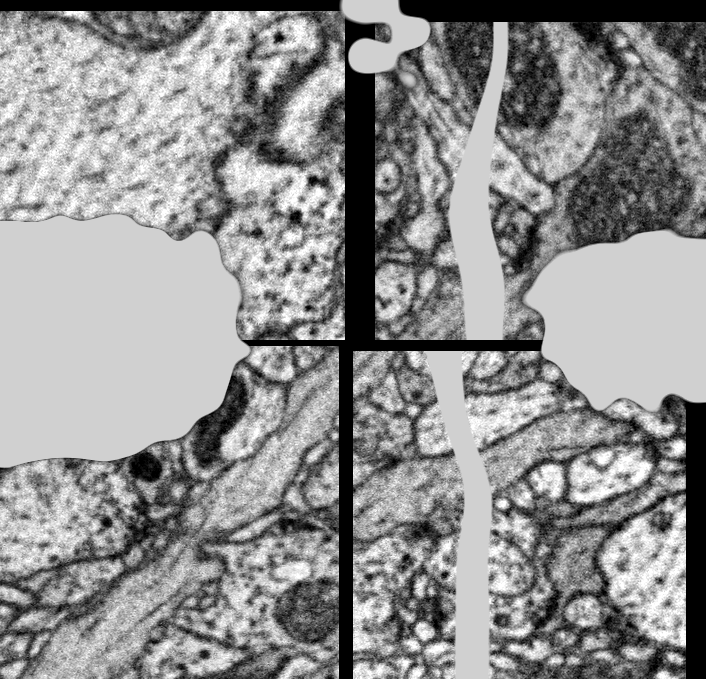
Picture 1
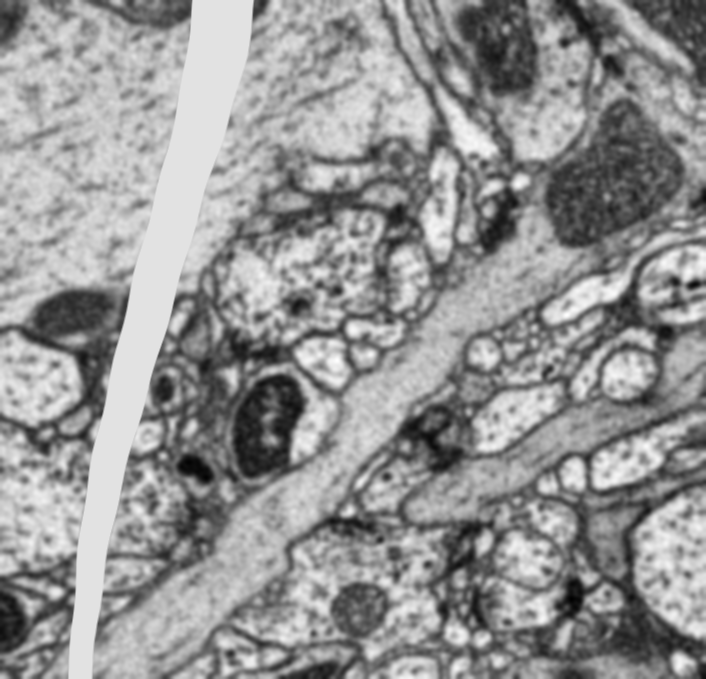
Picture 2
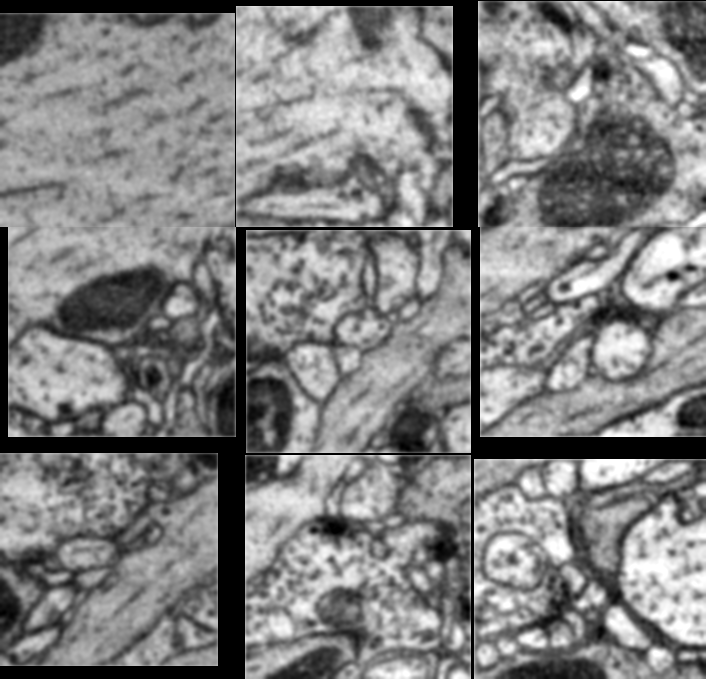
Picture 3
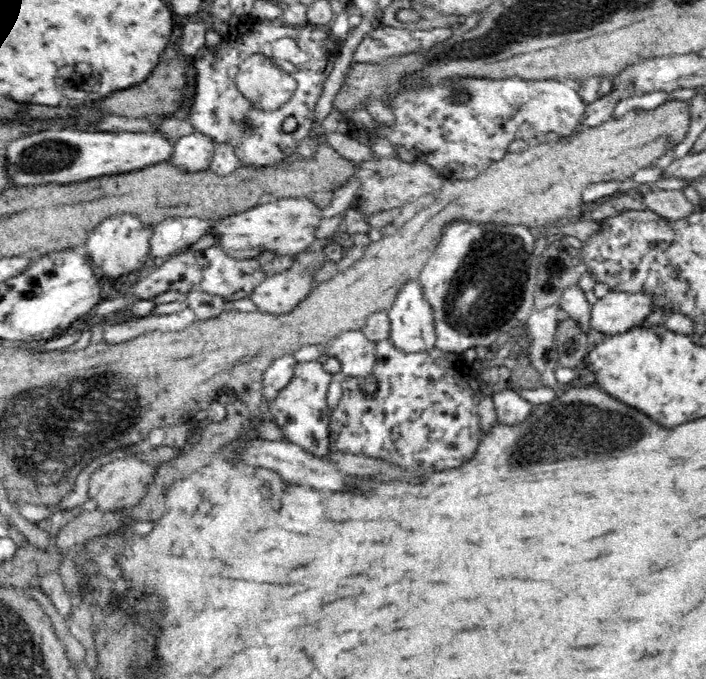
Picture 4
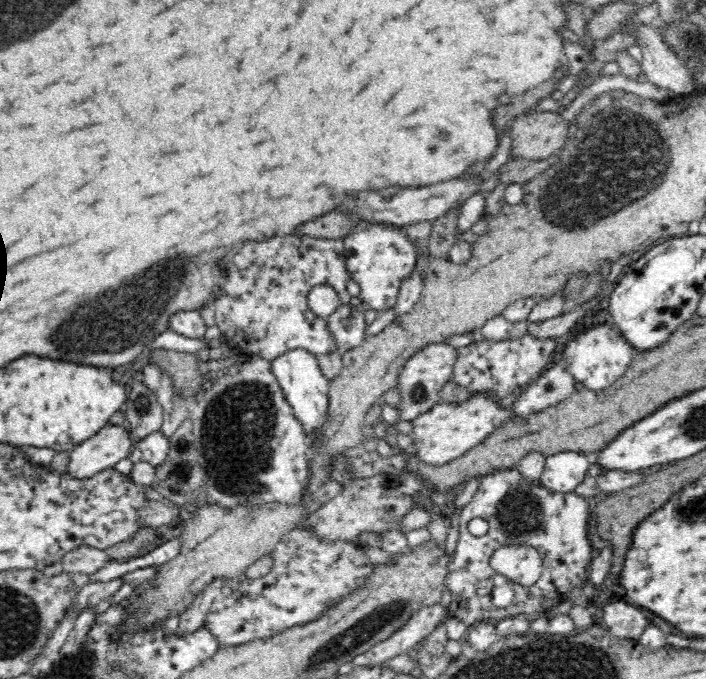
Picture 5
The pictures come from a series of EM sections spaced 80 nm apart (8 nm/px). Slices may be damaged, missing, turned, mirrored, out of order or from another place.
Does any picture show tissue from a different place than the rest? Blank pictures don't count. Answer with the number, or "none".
none

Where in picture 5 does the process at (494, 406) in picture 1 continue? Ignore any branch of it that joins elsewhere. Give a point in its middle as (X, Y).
(449, 431)

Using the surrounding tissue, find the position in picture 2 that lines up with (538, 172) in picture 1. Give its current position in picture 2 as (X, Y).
(519, 153)

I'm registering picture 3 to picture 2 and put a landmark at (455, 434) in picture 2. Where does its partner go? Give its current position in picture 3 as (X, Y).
(432, 431)

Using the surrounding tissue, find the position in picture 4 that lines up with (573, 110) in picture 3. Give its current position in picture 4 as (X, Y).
(81, 496)

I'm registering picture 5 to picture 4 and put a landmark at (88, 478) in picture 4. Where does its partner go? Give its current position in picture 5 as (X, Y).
(565, 128)

